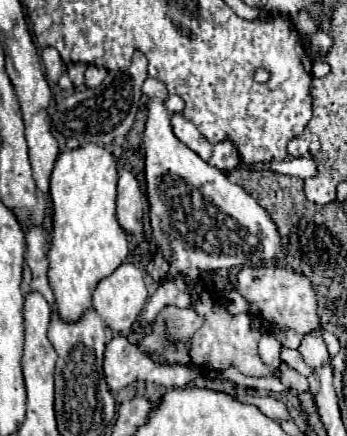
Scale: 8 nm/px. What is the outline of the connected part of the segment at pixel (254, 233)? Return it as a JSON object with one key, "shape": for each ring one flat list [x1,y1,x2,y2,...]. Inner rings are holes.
{"shape":[[144,82,144,94,152,94,148,100,148,120,144,130,144,150,146,150,146,194,150,202,150,224,154,244,160,256,170,264,170,274,174,278,184,278,186,282,198,278,204,270,218,268,240,268,248,262,248,266,270,264,272,260,284,262,284,248,280,242,280,234,270,220,268,212,238,184,232,184,226,174,218,168,212,168,204,162,196,152,192,152,186,144,182,144,170,126,170,112,164,100,158,94,168,94,162,82]]}

